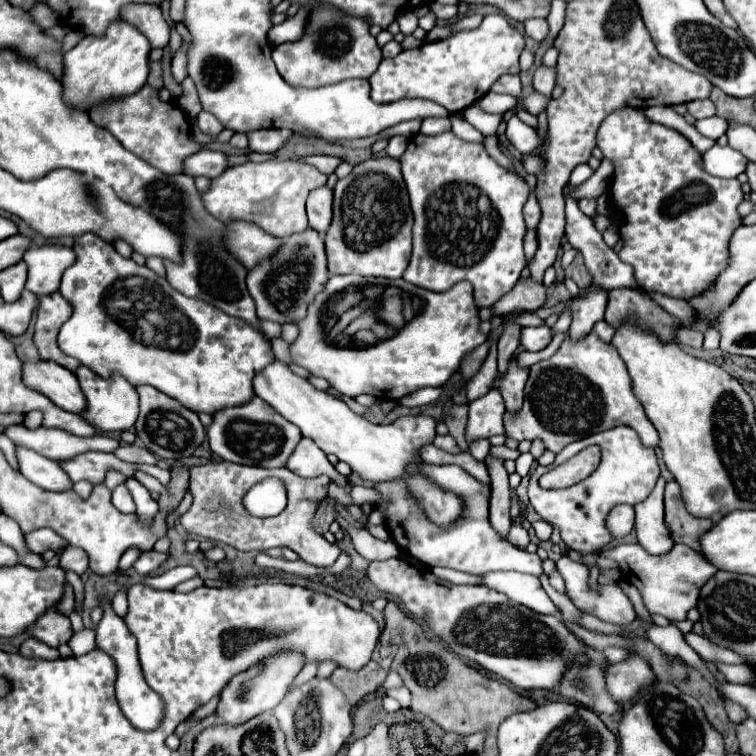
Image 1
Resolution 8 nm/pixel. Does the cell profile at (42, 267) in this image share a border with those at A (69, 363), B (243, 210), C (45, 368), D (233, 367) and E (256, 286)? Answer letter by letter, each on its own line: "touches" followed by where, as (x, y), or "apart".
A: touches (48, 294)
B: apart
C: apart
D: touches (68, 267)
E: apart

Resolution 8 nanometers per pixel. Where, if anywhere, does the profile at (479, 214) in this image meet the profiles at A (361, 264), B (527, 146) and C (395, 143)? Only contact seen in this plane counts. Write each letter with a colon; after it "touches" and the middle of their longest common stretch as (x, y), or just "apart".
A: touches (412, 214)
B: apart
C: touches (405, 150)

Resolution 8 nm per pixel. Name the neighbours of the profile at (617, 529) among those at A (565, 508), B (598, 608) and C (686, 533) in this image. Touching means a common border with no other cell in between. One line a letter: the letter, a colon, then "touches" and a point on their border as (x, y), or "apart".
A: touches (609, 512)
B: apart
C: apart

